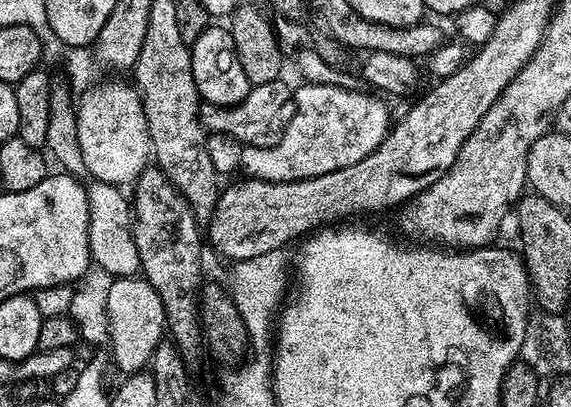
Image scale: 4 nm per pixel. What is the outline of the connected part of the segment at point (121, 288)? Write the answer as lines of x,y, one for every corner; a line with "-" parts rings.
141,276
115,278
110,291
108,291
107,301
104,304
104,313
109,327
109,342
115,363
123,370
123,374
141,372
151,362
153,351
156,349
157,344
163,340
166,333
167,321
161,296

